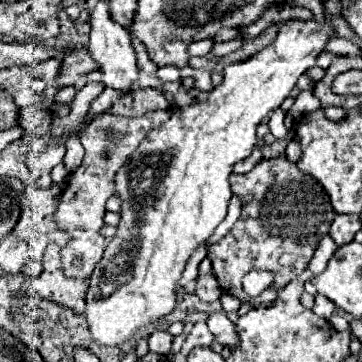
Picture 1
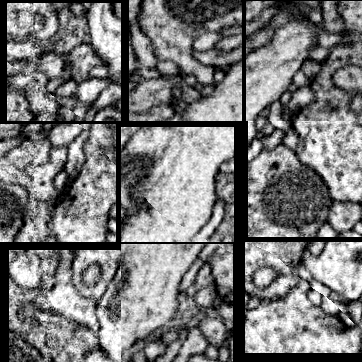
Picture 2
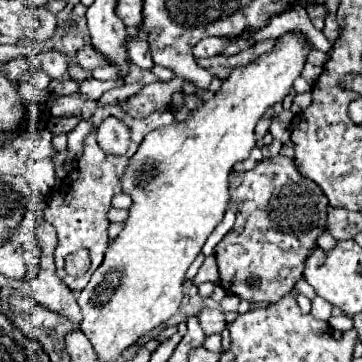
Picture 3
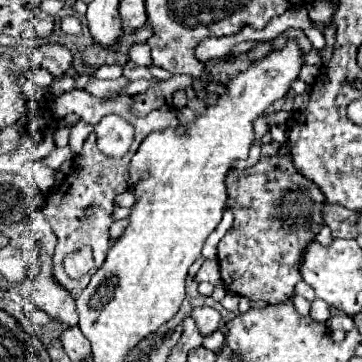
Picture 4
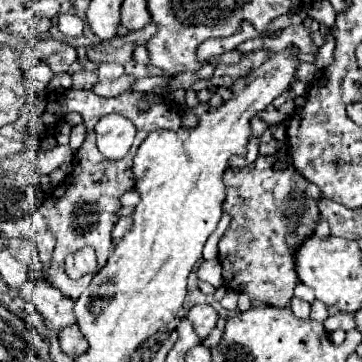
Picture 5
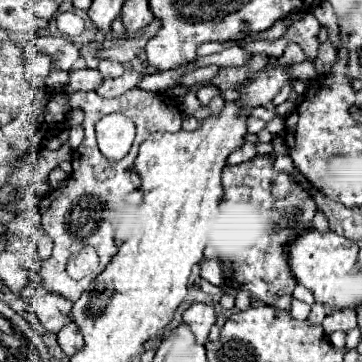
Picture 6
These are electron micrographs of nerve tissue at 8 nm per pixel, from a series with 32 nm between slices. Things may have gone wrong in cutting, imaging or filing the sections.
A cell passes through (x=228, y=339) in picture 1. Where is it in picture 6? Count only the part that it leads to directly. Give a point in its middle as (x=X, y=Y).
(x=201, y=317)

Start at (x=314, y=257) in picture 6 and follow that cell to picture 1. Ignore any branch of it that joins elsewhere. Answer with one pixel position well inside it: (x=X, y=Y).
(x=352, y=280)

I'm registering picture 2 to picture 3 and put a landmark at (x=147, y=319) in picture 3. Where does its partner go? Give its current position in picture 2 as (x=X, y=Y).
(x=145, y=326)

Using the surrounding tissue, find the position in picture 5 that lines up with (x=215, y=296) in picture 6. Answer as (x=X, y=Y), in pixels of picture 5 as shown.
(x=215, y=296)

